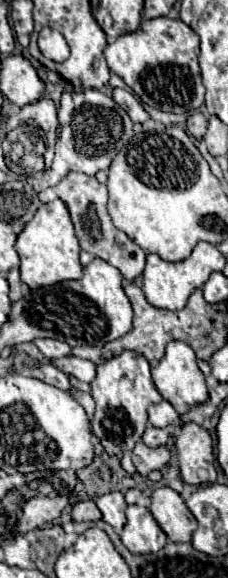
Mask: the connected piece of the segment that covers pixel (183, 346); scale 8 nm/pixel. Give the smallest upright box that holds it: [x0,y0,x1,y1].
[151,342,209,406]

